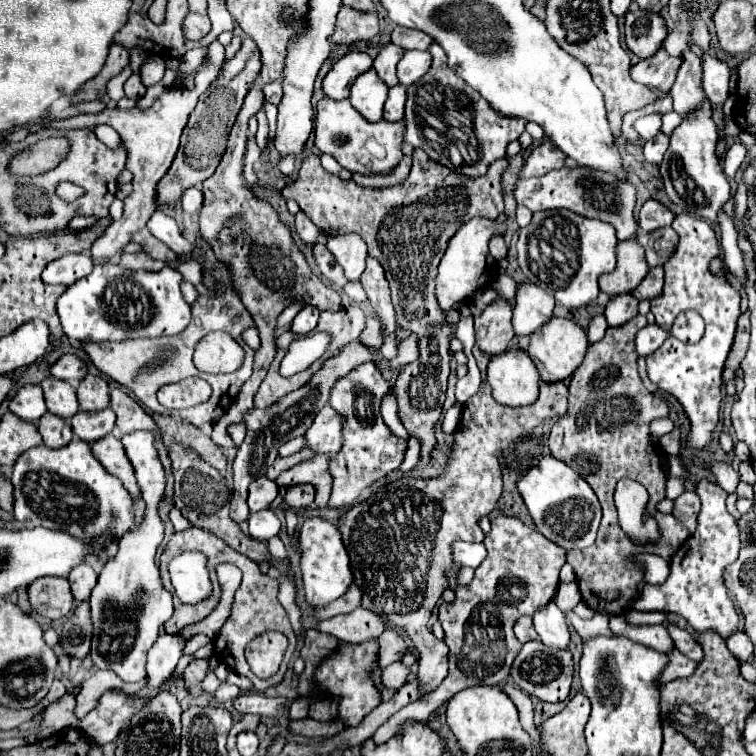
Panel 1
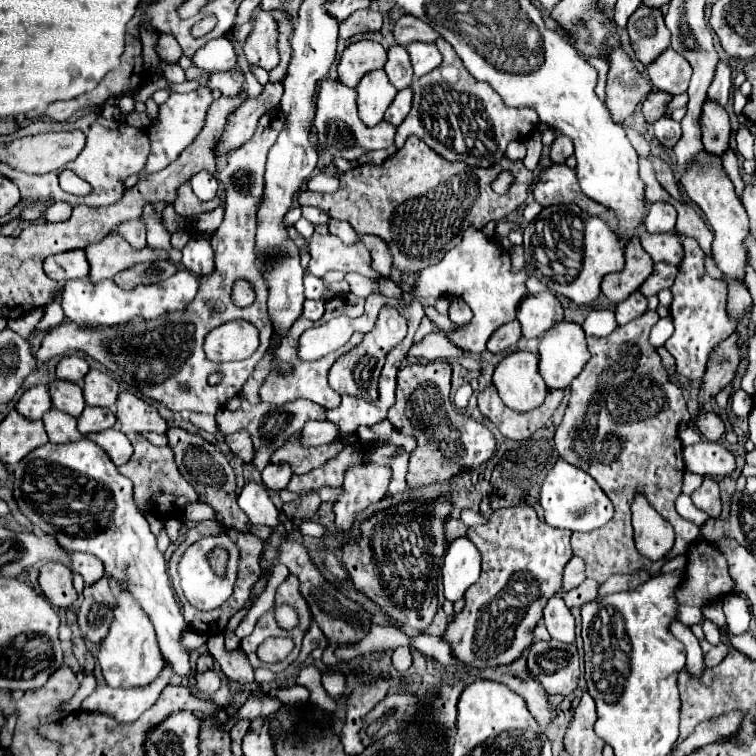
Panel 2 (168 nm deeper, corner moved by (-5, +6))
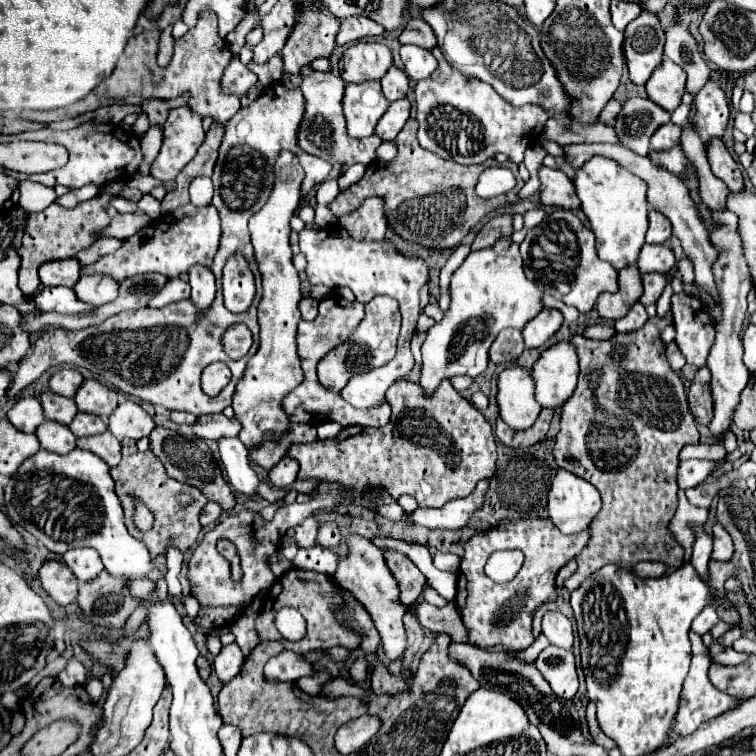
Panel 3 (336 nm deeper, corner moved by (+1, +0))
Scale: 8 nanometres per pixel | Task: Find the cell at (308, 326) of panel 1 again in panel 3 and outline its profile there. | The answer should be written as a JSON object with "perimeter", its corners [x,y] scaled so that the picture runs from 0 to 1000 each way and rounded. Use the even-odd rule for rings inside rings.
{"perimeter":[[[398,394],[396,410],[398,410],[401,423],[417,423],[417,418],[419,418],[419,405],[422,405],[422,399],[414,397],[414,394]]]}

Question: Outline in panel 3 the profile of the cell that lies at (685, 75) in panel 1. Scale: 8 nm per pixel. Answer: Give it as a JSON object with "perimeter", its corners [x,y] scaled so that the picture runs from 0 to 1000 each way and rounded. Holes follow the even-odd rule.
{"perimeter":[[[946,185],[943,190],[938,190],[938,201],[935,201],[940,225],[948,235],[954,235],[967,254],[980,254],[983,251],[983,230],[978,217],[967,209],[967,204],[959,198],[954,185]]]}

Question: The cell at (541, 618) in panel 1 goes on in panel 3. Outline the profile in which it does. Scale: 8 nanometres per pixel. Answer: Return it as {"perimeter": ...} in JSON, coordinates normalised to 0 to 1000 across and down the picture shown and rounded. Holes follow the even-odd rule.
{"perimeter":[[[739,807],[721,810],[721,815],[718,815],[718,839],[724,841],[724,847],[731,854],[739,854],[739,857],[747,857],[747,860],[753,860],[758,854],[755,823]]]}

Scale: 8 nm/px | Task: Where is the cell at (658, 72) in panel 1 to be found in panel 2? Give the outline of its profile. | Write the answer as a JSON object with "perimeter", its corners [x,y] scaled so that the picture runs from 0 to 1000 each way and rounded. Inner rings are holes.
{"perimeter":[[[882,63],[866,77],[866,82],[856,85],[853,93],[864,116],[877,119],[882,124],[909,122],[914,106],[914,87],[901,71],[893,71],[893,66]]]}

